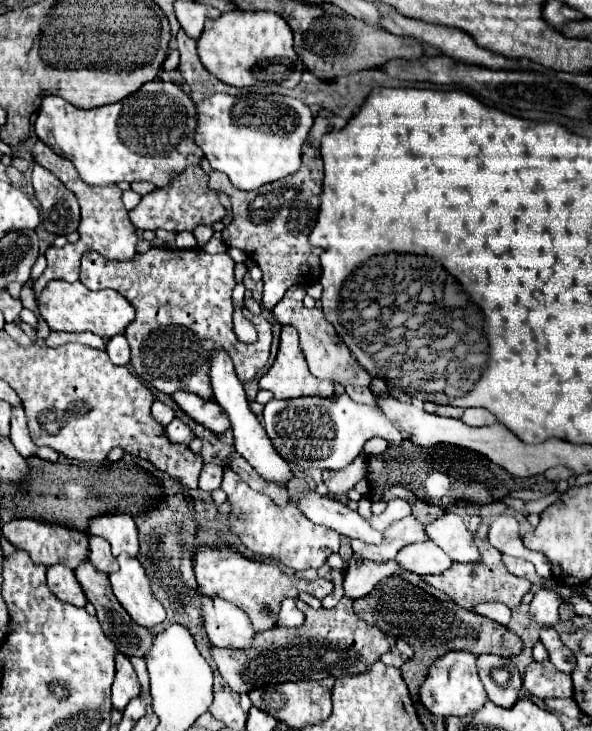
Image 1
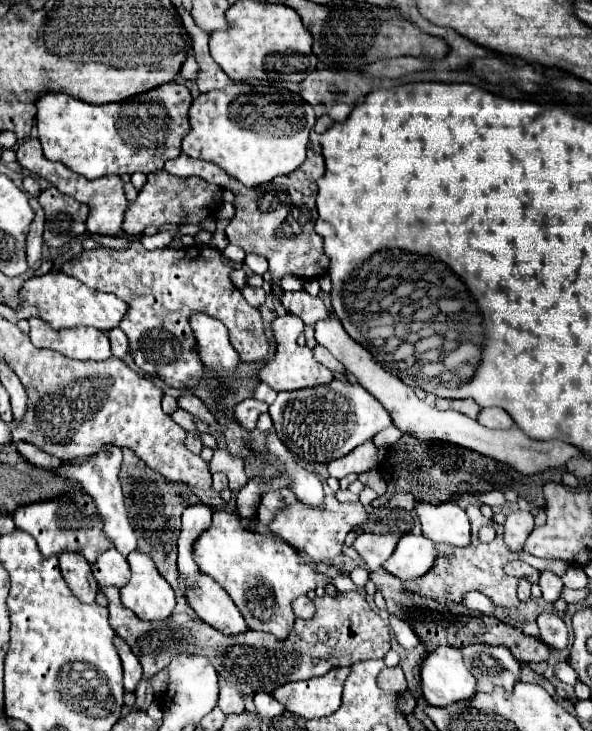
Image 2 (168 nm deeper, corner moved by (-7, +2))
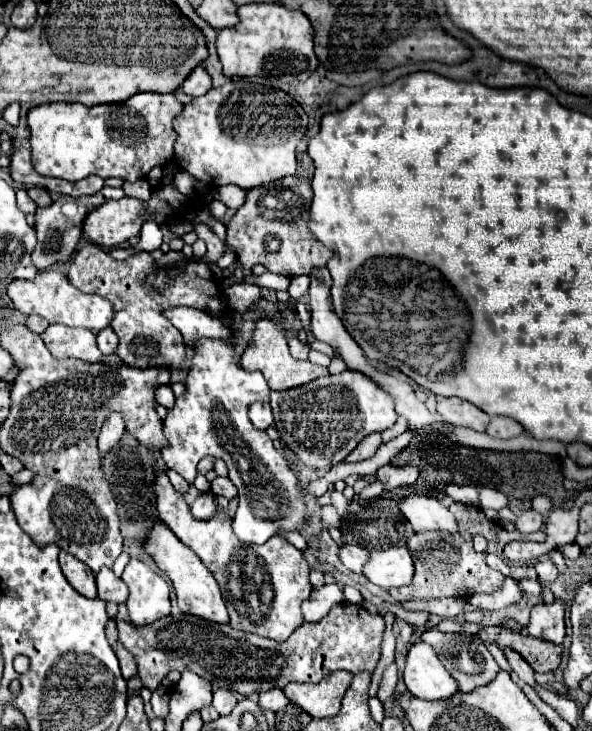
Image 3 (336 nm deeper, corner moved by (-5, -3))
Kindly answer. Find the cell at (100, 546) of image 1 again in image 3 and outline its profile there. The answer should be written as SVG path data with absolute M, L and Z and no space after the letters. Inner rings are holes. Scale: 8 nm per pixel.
M101 568L101 572L97 574L97 590L99 590L99 598L105 602L109 600L119 604L127 600L127 586L119 576L111 572L111 568Z

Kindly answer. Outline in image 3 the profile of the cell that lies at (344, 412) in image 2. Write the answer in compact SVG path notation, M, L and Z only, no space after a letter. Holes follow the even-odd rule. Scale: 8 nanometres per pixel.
M353 370L317 378L291 390L271 392L271 408L281 442L295 452L303 466L309 468L329 468L343 462L365 436L383 432L397 420L393 398L387 392L381 392L373 380Z

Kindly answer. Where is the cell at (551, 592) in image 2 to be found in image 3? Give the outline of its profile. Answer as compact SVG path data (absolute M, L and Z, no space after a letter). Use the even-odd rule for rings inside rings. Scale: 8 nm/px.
M549 560L537 562L537 564L535 564L535 570L537 570L539 582L541 582L543 586L549 586L551 582L557 580L557 568L555 568L555 564L551 564Z

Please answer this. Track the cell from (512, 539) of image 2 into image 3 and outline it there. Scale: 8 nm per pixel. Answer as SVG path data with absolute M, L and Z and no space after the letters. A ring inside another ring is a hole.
M527 510L523 512L517 522L515 522L515 528L521 532L521 534L529 534L529 532L537 532L543 524L543 516L535 510Z

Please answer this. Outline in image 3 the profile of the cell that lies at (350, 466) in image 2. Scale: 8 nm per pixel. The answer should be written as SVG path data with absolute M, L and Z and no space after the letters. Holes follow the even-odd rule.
M373 434L373 436L365 436L365 440L361 440L361 444L357 444L357 452L353 452L353 456L347 456L347 462L361 462L371 458L377 448L381 446L381 434Z

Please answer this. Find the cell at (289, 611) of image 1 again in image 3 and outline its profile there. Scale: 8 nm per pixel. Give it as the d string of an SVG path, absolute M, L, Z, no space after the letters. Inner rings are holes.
M327 584L313 590L311 596L301 604L305 622L319 622L327 614L327 610L339 602L343 602L343 592L337 584Z

